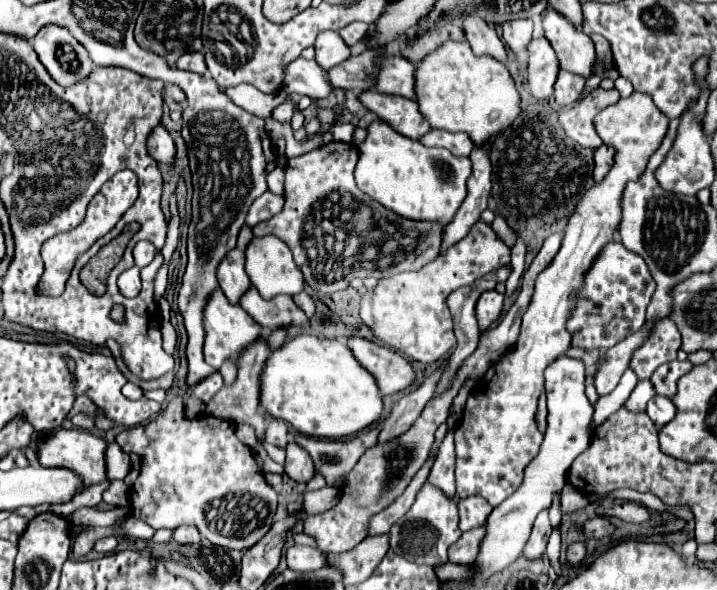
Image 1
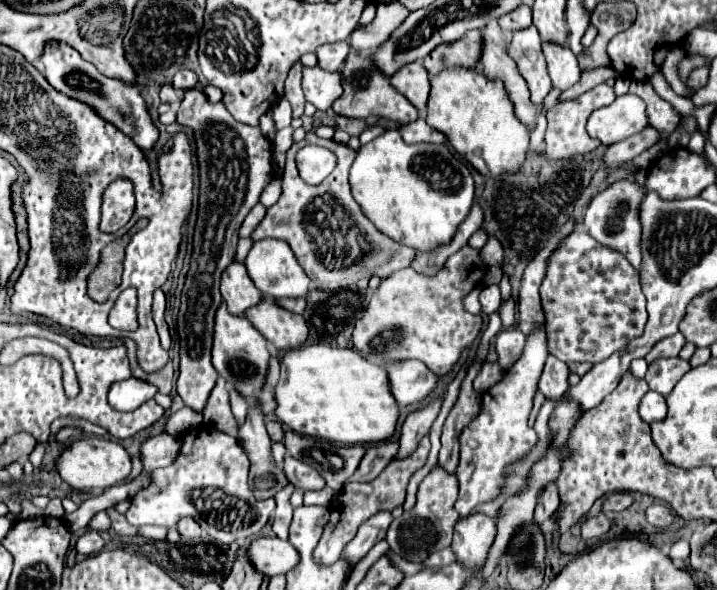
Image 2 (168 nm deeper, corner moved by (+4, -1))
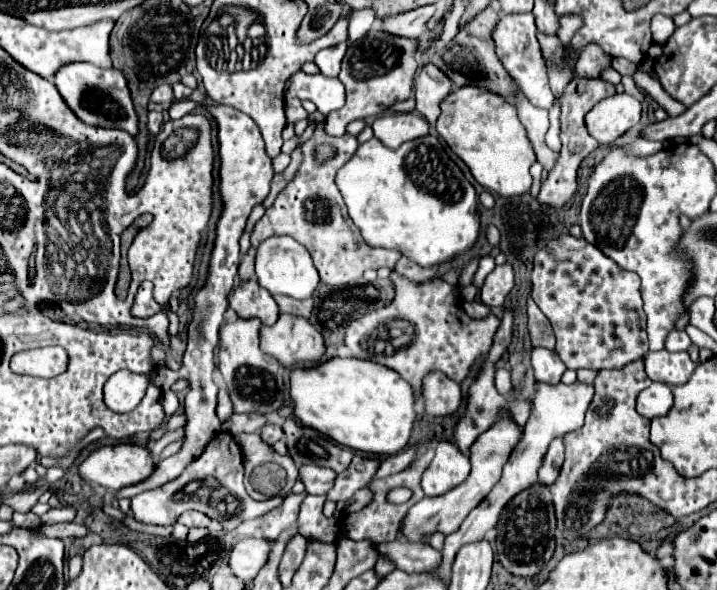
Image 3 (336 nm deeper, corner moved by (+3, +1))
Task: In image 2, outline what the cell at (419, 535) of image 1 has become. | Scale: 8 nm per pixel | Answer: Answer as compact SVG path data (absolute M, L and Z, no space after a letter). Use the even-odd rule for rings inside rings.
M434 467L420 483L416 505L406 511L402 517L394 519L388 527L386 541L390 549L400 555L402 559L408 559L412 563L420 563L428 559L428 555L448 547L452 543L452 531L458 521L458 513L454 509L458 497L458 481L456 475L448 475L446 471L440 471L440 467Z

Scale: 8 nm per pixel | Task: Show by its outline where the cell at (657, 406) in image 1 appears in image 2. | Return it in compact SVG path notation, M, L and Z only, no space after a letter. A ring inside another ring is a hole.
M648 391L646 397L640 403L640 417L646 423L654 423L654 421L664 419L666 417L666 401L664 401L664 397L654 393L654 391Z

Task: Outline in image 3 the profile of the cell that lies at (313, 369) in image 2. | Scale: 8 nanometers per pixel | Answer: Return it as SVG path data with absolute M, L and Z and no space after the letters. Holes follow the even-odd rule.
M331 359L313 369L291 373L291 397L297 419L331 437L339 445L369 455L401 453L411 437L415 391L399 373L373 361Z

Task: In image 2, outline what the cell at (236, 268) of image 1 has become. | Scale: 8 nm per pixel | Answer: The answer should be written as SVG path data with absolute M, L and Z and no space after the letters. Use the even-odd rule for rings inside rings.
M238 261L230 263L222 273L220 291L232 315L242 315L248 307L254 307L262 299L262 293L246 275L244 263L238 263Z

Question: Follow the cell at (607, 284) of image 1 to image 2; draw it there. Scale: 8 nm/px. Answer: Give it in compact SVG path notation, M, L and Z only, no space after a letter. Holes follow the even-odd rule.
M574 231L552 255L540 287L546 315L548 349L564 363L598 363L644 331L646 299L632 263L618 251L602 247L588 233Z

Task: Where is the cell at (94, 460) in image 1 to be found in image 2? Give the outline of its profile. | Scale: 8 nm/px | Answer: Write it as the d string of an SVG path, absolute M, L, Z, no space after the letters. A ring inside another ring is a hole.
M88 437L88 439L74 439L62 447L56 459L56 471L60 473L62 481L68 483L76 491L90 491L90 489L106 489L118 485L130 473L130 455L118 441L102 439L102 437Z

